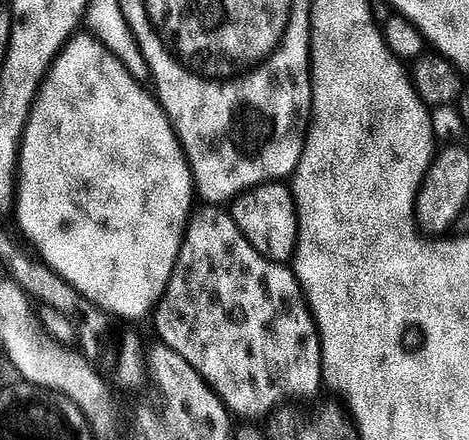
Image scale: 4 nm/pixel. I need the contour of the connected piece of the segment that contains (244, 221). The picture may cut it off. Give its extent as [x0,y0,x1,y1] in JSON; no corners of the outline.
[230,181,300,264]

